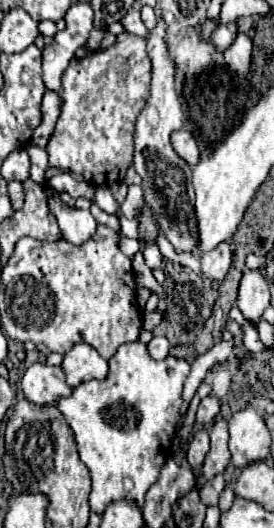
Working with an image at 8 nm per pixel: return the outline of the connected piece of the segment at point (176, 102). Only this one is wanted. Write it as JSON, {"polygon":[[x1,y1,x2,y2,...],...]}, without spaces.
{"polygon":[[158,19,156,29,148,35,148,55,152,57,152,87,148,105,142,109,134,123,134,169,142,177,144,201,156,217,160,233,174,245,176,253,196,253,198,249,198,223,194,213,194,189,192,169,170,145,170,135,182,129,186,123,186,109,174,89,174,69,168,61,168,49,164,45,164,21]]}

